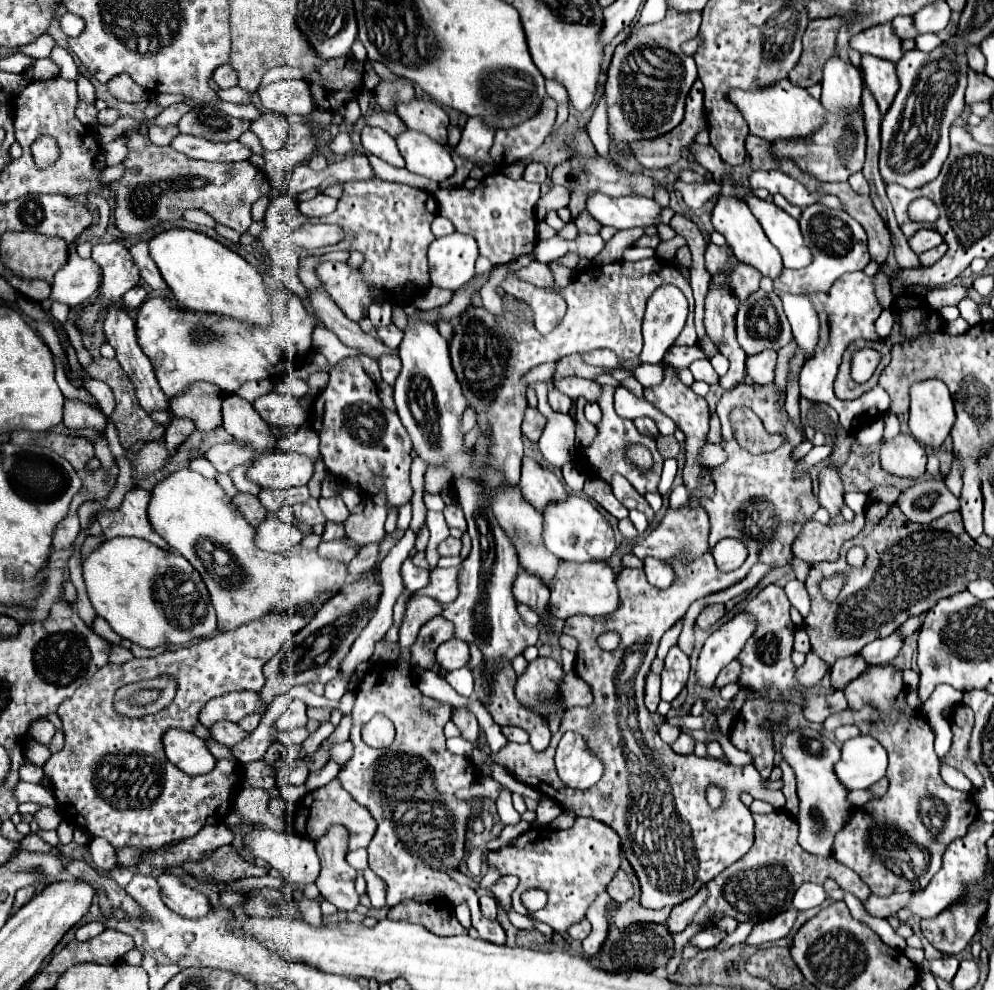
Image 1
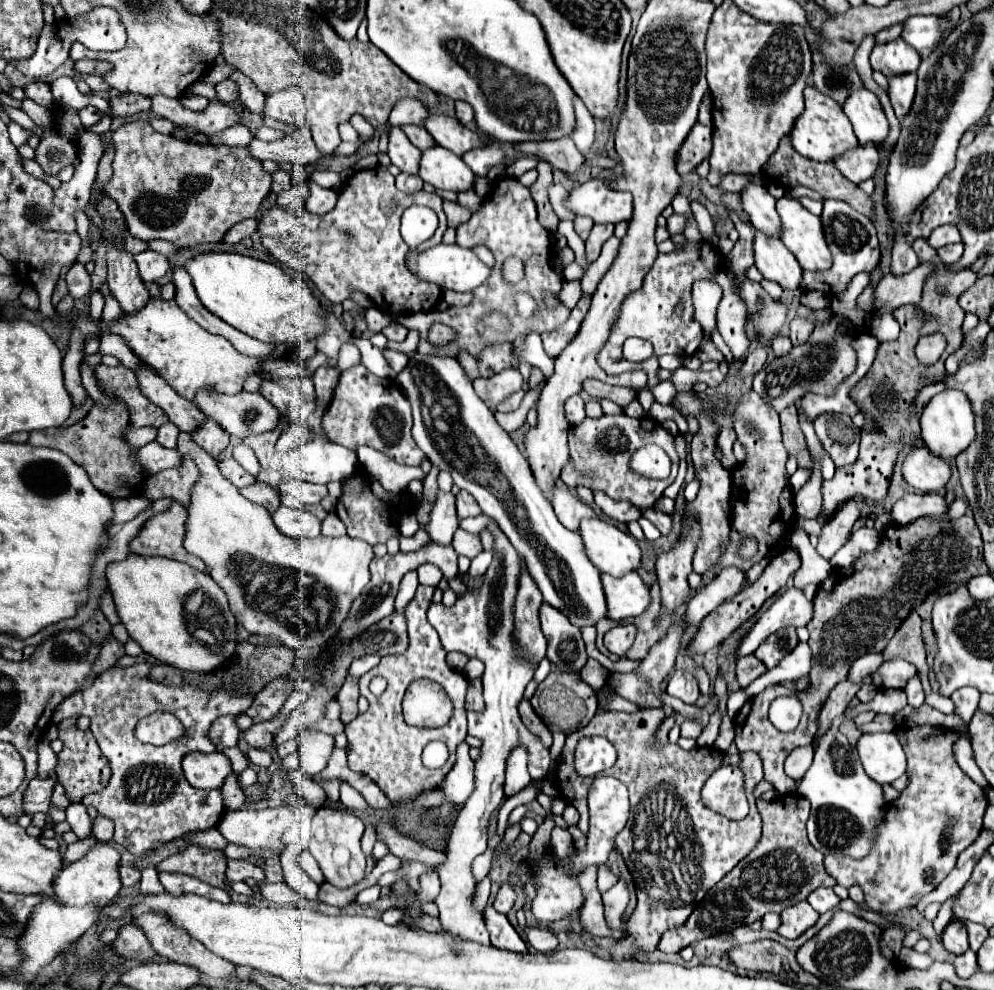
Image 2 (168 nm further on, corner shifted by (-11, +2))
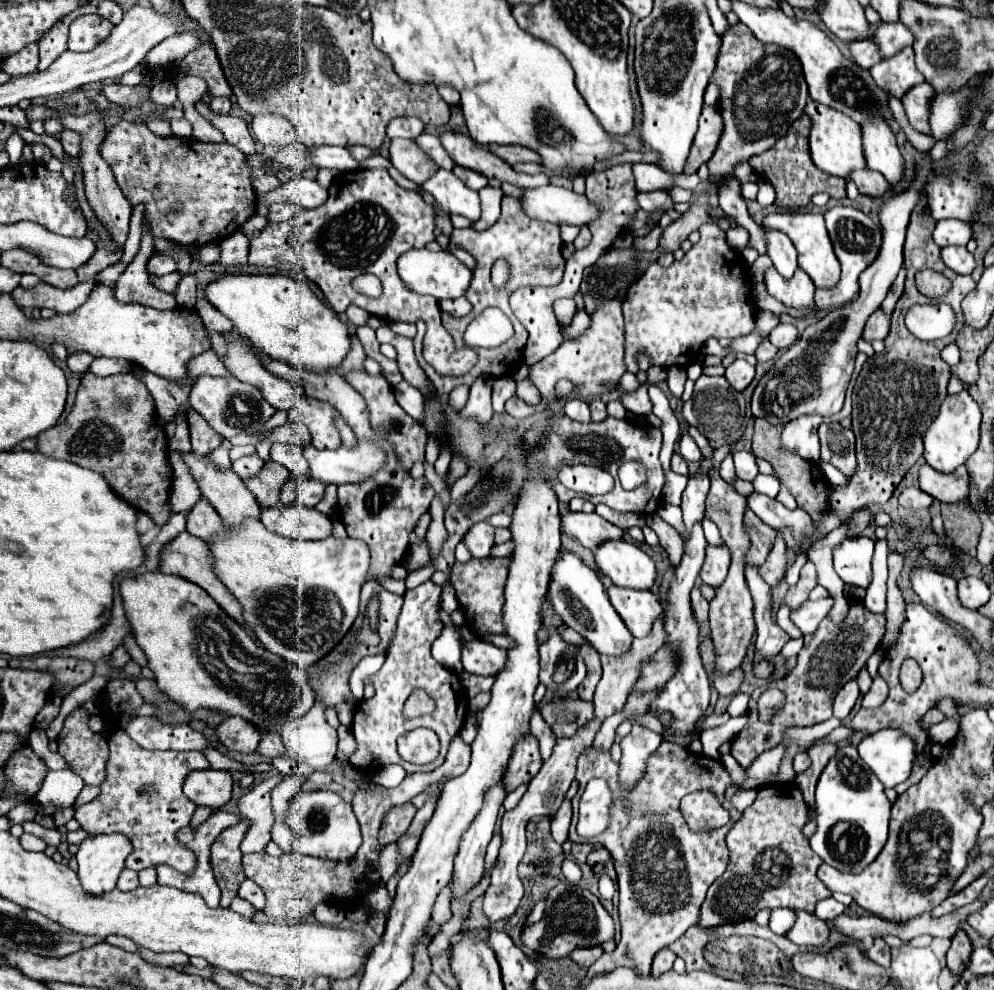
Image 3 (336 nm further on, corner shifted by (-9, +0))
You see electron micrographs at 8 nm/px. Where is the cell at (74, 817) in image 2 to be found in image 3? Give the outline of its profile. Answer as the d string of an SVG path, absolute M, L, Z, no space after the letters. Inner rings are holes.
M121 833L87 837L79 845L77 853L79 879L83 889L93 895L115 889L117 877L123 871L125 859L131 851L131 841Z

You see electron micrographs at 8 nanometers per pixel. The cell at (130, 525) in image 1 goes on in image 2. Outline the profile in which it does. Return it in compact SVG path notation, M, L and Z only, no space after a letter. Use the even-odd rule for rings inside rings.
M171 501L171 507L153 515L137 533L137 537L129 543L131 553L163 555L175 561L183 561L199 571L207 571L205 563L199 557L187 553L183 547L185 519L187 519L185 507L179 505L177 501Z

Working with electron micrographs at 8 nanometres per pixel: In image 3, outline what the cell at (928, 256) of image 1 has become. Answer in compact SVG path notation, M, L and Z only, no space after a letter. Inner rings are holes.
M943 247L941 257L943 257L943 263L955 273L971 275L975 269L975 259L965 247Z

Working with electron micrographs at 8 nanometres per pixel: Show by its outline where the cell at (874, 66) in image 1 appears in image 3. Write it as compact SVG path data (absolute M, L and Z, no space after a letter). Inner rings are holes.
M921 83L907 91L907 95L903 97L903 107L909 123L913 125L913 129L927 135L931 133L927 123L927 115L931 115L931 91L933 87L929 83Z

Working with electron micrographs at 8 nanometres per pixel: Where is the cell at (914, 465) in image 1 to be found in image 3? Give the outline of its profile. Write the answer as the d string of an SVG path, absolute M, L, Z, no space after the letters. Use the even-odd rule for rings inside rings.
M929 465L919 469L919 487L941 503L959 503L967 499L969 473L961 465L953 473L939 473Z

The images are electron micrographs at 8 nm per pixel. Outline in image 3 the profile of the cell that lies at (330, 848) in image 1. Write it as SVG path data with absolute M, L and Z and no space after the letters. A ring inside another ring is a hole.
M299 789L297 795L289 803L285 823L295 835L295 841L293 841L295 853L321 857L321 859L333 859L333 861L347 861L357 853L359 843L361 843L359 823L351 805L343 801L331 789L323 789L323 791Z

